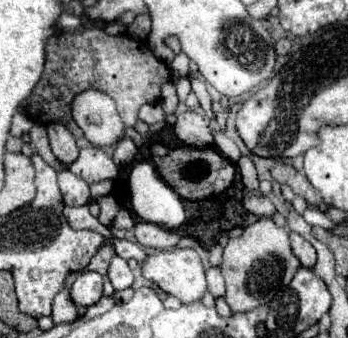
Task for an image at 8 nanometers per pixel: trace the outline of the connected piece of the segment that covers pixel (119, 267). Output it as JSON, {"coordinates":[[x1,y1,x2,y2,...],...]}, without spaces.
{"coordinates":[[118,254,112,258,112,262,108,266,108,278,110,278,110,282,112,282,116,292,120,292,124,288,130,288,132,280,134,280,128,262,124,258,120,258]]}

